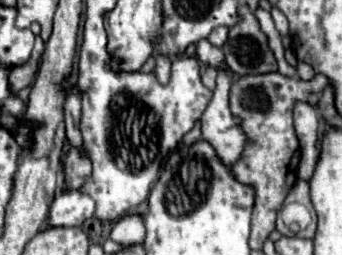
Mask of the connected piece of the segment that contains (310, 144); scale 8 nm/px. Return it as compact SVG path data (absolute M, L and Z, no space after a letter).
M296 102L294 106L294 126L300 140L302 160L298 166L298 178L310 180L316 164L318 164L318 146L316 146L316 130L318 130L318 114L316 108L308 102Z

